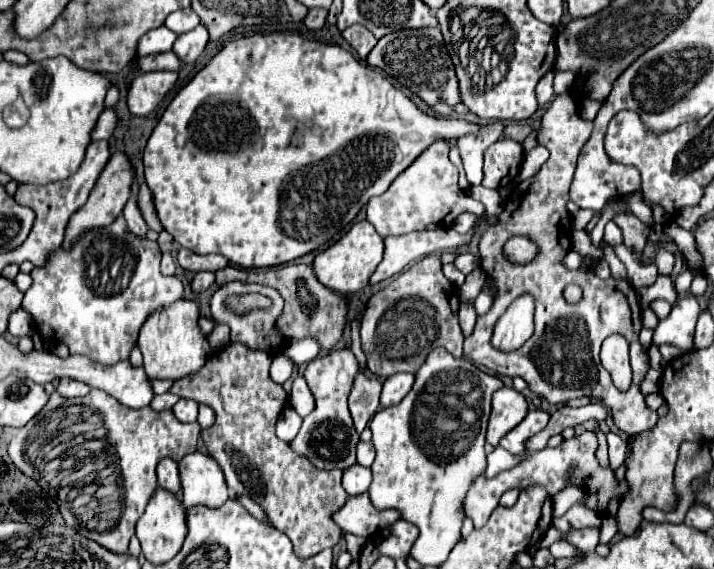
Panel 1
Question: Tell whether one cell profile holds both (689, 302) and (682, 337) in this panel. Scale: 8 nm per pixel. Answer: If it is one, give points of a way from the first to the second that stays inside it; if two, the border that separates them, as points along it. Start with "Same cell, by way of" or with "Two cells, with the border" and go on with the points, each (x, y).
Same cell, by way of (685, 320)

